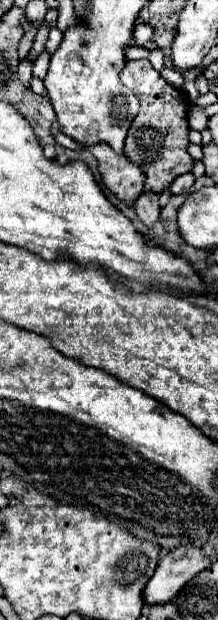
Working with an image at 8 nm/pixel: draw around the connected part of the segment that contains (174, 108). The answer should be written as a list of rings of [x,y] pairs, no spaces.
[[[147,59],[127,61],[125,69],[121,71],[121,81],[141,101],[141,111],[133,119],[129,135],[125,139],[125,157],[143,169],[145,191],[161,193],[173,183],[175,177],[191,171],[191,167],[193,167],[193,159],[187,153],[187,145],[189,145],[187,105],[189,105],[189,99],[185,97],[183,91],[165,83],[163,77],[151,67],[151,63]]]

